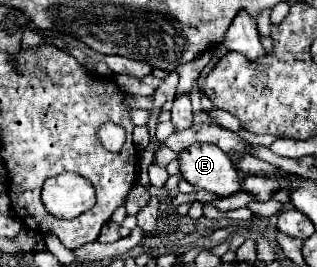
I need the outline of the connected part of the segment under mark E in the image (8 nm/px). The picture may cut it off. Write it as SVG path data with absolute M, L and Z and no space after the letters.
M193 144L193 146L185 148L179 154L179 170L181 170L181 176L189 184L193 184L195 188L209 190L217 196L231 196L231 194L239 192L239 188L241 188L241 182L239 182L239 176L237 176L237 170L235 170L231 158L215 144Z

